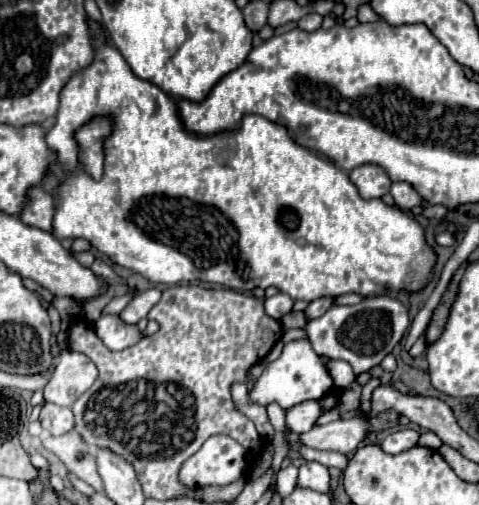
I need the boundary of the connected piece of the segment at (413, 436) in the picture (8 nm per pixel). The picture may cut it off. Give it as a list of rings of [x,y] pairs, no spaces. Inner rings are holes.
[[[401,428],[401,430],[395,430],[393,434],[389,434],[383,442],[381,442],[381,448],[389,454],[399,454],[399,452],[405,452],[409,448],[413,448],[417,442],[419,442],[419,436],[421,432],[419,430],[413,430],[413,428]]]

